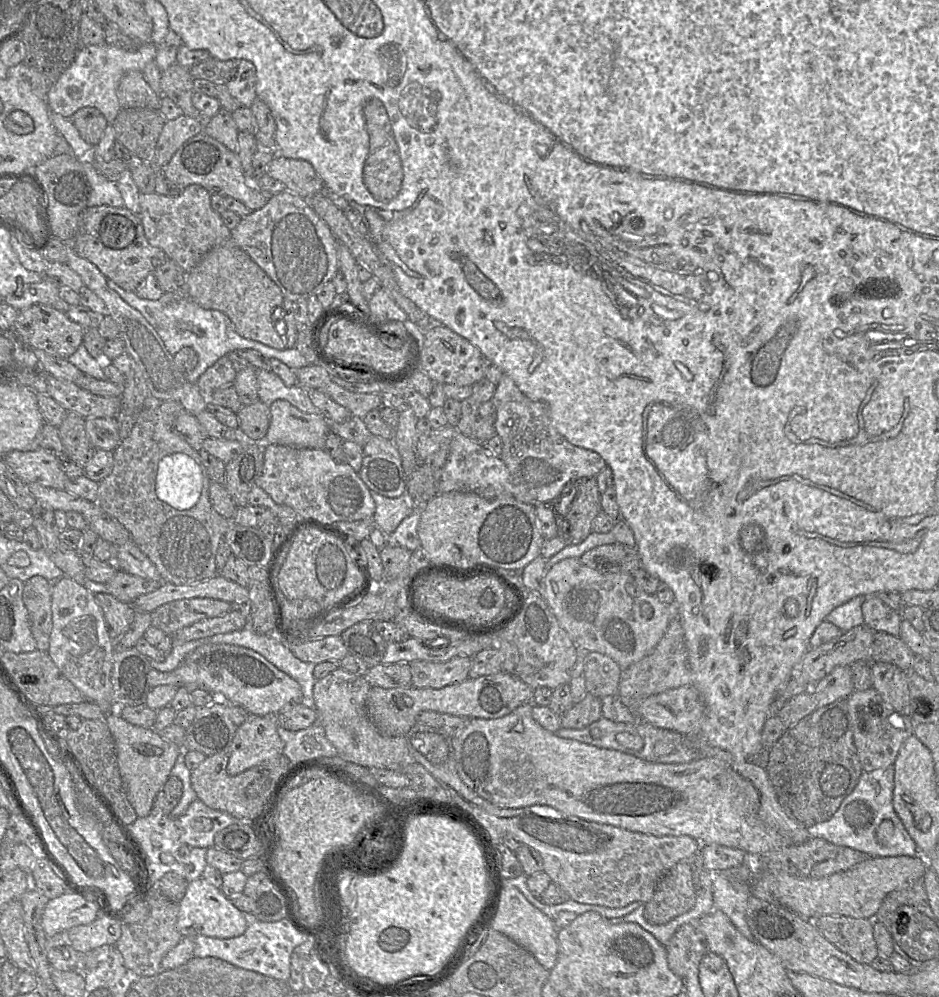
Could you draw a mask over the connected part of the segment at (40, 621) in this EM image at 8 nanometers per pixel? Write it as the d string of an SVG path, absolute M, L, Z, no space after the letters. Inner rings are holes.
M33 576L24 582L22 599L28 611L32 635L37 649L48 651L52 631L52 582Z

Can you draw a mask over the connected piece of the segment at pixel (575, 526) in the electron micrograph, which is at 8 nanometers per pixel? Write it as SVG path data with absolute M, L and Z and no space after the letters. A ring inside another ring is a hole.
M595 478L578 479L565 485L561 493L552 499L552 512L556 518L557 536L565 545L576 545L583 542L592 532L591 525L601 509L601 493Z

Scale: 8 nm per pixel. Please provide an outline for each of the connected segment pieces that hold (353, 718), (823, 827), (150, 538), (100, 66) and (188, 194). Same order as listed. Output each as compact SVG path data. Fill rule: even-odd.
M340 667L316 680L313 687L317 721L323 726L327 739L344 760L367 768L401 771L414 761L405 736L382 735L368 718L366 698L370 689L363 676L352 674Z
M893 765L871 772L864 771L853 791L842 801L835 814L829 820L807 828L811 838L821 838L834 845L860 851L869 857L917 856L917 845L894 811L893 790ZM884 820L889 820L894 830L888 843L881 845L876 840L876 833Z
M163 401L157 407L144 408L130 434L113 451L112 472L98 484L97 501L91 502L65 489L57 490L29 483L29 492L44 508L54 510L88 512L93 508L118 520L130 533L131 541L152 561L161 581L175 585L190 585L214 577L218 573L216 553L220 542L231 525L231 520L221 516L212 506L209 497L211 479L207 473L199 449L195 449L174 430L177 415L184 410L177 401Z
M142 43L137 50L125 51L108 44L85 46L73 63L51 86L46 96L46 103L51 112L70 118L83 107L98 109L110 125L121 111L117 97L117 88L121 78L129 71L140 71L154 61L156 45Z
M190 185L177 197L157 193L141 194L139 217L150 245L160 248L186 273L191 271L214 247L229 240L231 231L221 215L211 207L211 193L199 185Z

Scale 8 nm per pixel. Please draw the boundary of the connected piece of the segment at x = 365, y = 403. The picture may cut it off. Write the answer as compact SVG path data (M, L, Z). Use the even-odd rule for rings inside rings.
M332 379L326 386L318 388L334 402L345 407L352 416L363 419L368 412L379 409L382 400L379 393L354 393L337 384L337 379Z

